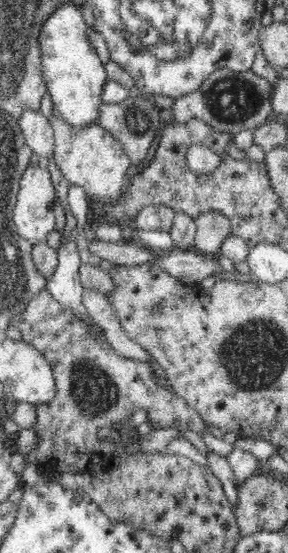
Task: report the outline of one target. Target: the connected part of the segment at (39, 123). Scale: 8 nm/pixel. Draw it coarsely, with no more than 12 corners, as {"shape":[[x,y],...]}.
{"shape":[[41,110],[17,119],[26,143],[46,164],[54,158],[53,129]]}

